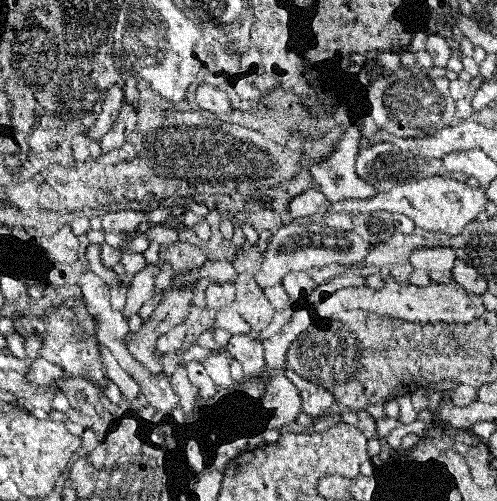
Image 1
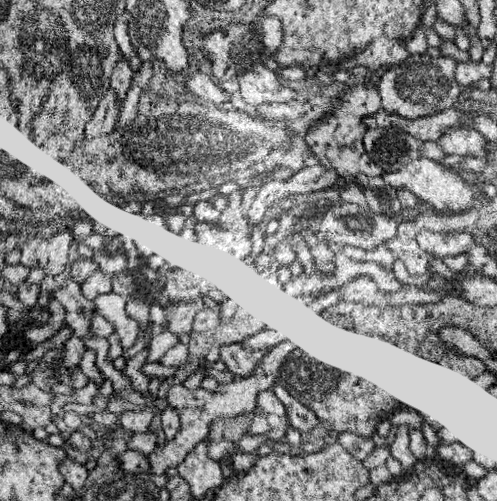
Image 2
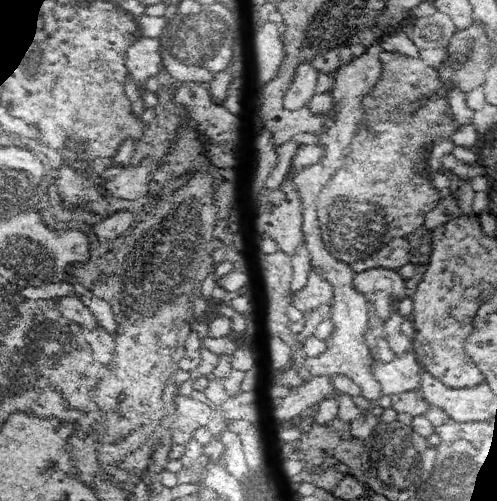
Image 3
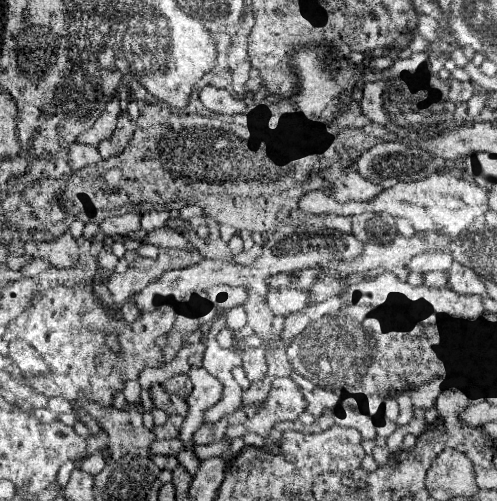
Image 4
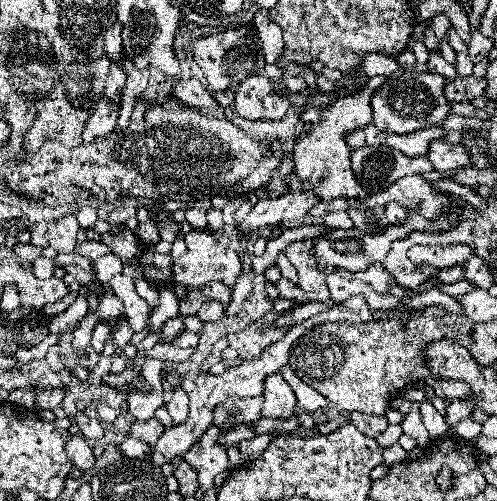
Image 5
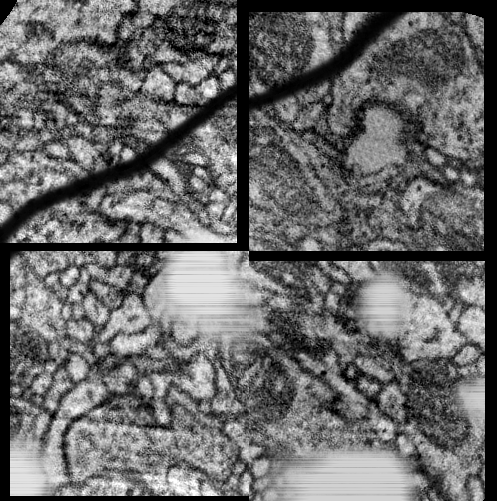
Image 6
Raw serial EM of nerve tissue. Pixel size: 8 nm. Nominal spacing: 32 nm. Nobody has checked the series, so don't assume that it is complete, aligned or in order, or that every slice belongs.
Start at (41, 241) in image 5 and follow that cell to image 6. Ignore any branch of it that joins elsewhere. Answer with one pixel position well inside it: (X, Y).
(84, 153)

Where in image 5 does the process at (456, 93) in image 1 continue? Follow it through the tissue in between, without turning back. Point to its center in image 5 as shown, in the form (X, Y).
(458, 89)

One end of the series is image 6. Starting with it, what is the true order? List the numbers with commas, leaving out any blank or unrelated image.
6, 4, 1, 3, 2, 5

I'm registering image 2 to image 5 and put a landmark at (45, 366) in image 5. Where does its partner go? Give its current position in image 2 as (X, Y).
(33, 388)

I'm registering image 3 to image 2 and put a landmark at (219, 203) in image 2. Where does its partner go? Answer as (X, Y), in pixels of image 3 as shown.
(228, 267)

